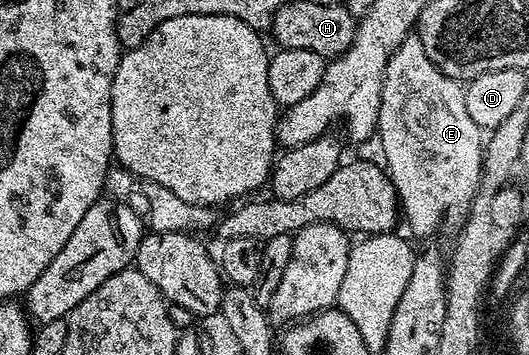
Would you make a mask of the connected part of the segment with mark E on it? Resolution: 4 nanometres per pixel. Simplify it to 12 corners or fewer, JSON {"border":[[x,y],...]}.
{"border":[[410,34],[377,132],[403,220],[466,215],[483,130]]}

